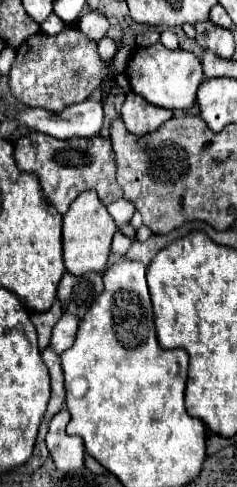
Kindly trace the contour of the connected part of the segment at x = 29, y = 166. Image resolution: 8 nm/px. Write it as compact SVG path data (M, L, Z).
M30 133L16 141L16 161L22 171L36 173L40 185L58 213L66 213L70 203L86 189L94 189L104 205L122 197L122 189L116 183L116 157L110 139L54 139L44 133Z

